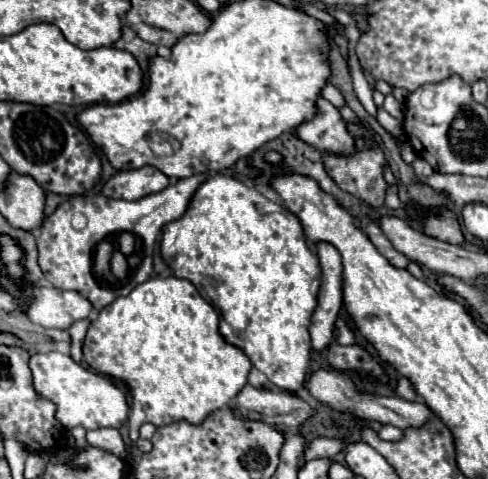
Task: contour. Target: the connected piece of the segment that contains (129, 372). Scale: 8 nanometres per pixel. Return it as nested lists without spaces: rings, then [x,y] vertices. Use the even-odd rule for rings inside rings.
[[[154,277],[136,285],[130,295],[116,297],[98,313],[98,319],[90,323],[82,345],[84,361],[94,371],[126,383],[132,393],[132,415],[128,429],[132,441],[130,455],[134,459],[142,454],[135,447],[139,438],[138,427],[142,423],[152,423],[156,427],[164,427],[180,419],[200,423],[212,411],[228,405],[238,395],[240,387],[246,385],[252,363],[246,353],[240,351],[240,347],[224,341],[218,331],[218,321],[218,311],[206,299],[202,299],[202,295],[196,291],[196,287],[192,287],[192,283],[188,283],[188,279]]]

